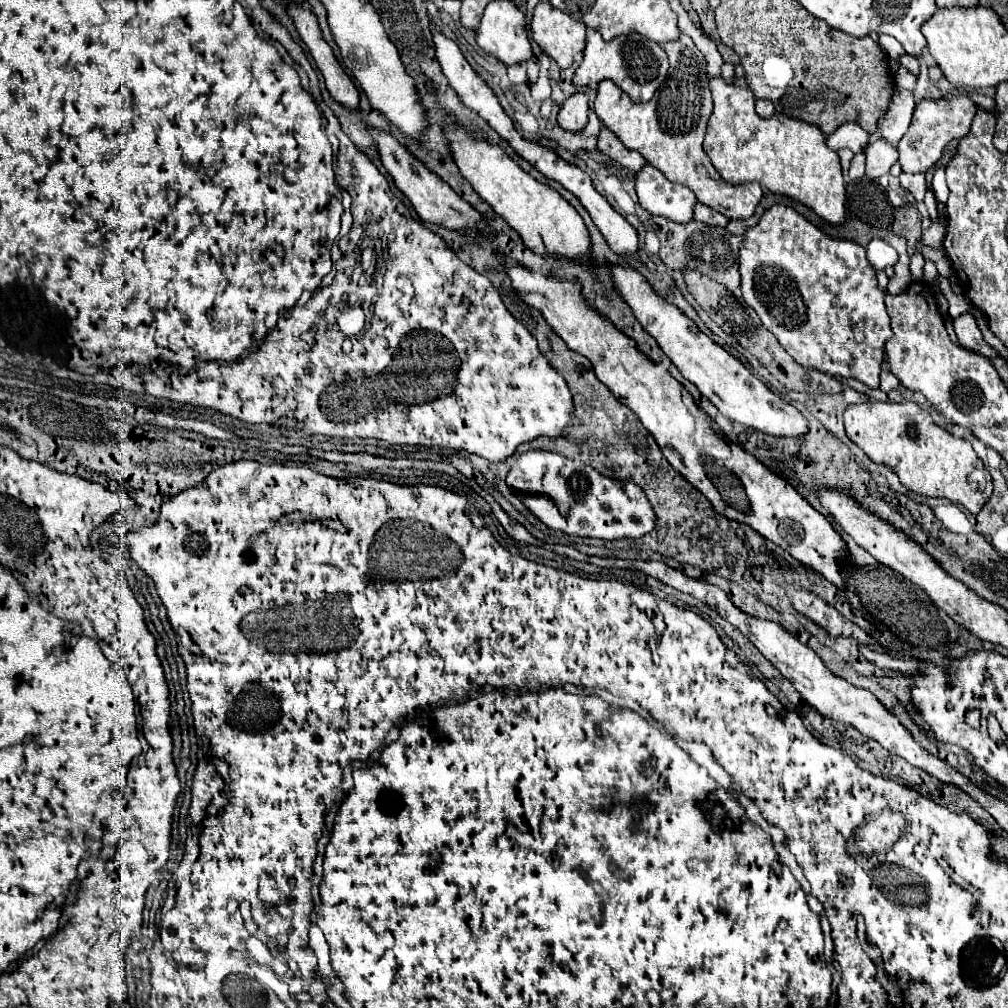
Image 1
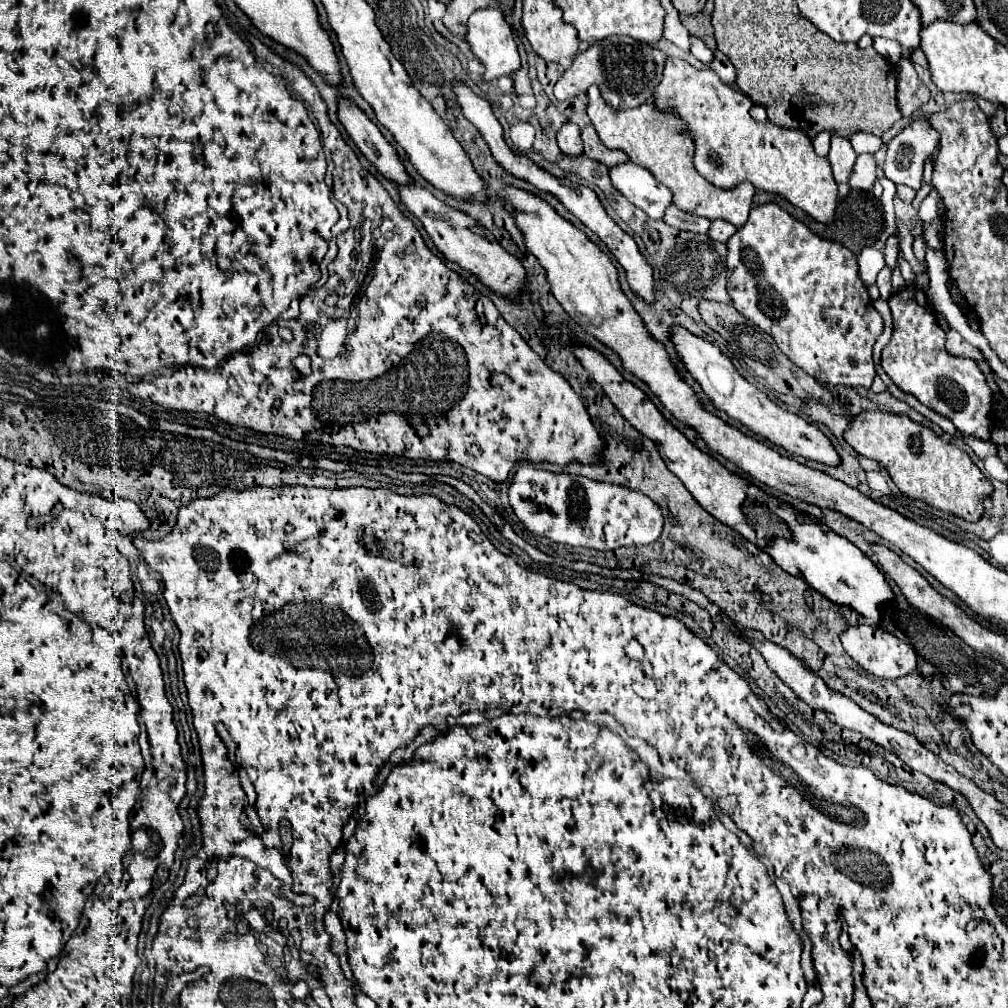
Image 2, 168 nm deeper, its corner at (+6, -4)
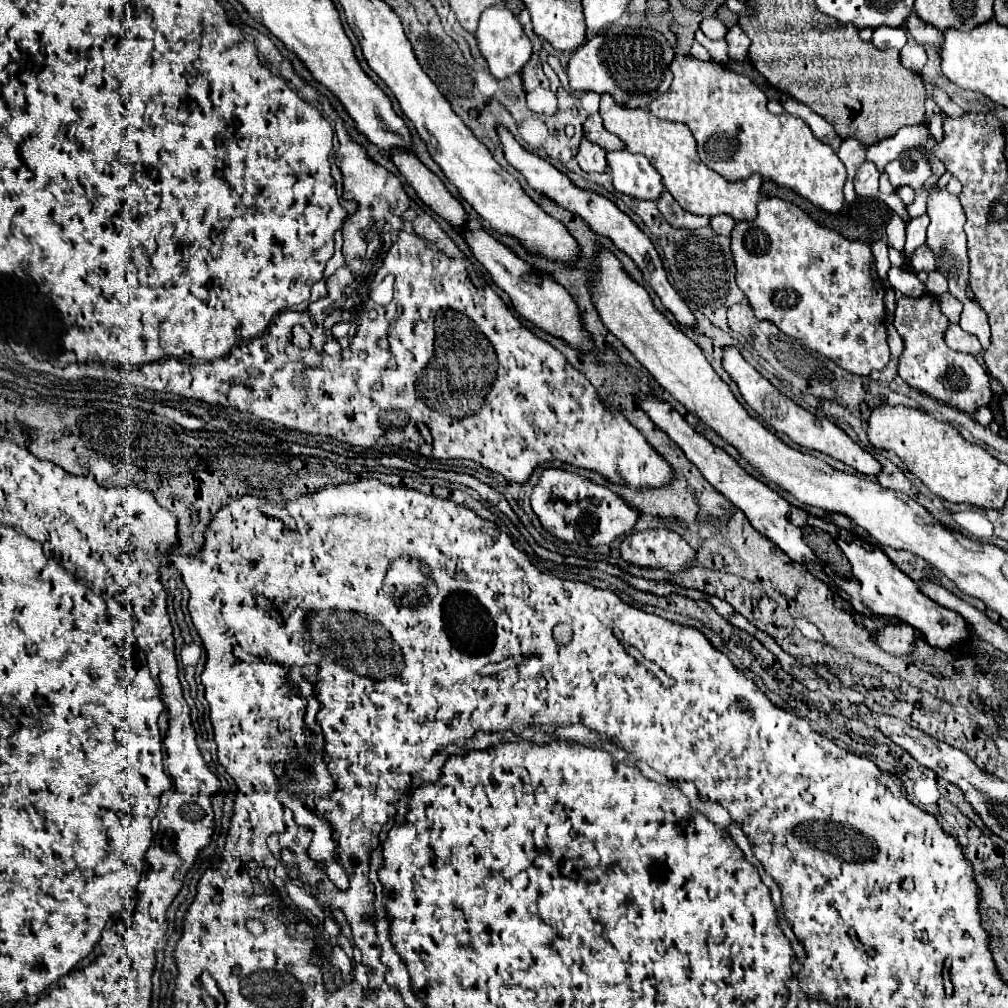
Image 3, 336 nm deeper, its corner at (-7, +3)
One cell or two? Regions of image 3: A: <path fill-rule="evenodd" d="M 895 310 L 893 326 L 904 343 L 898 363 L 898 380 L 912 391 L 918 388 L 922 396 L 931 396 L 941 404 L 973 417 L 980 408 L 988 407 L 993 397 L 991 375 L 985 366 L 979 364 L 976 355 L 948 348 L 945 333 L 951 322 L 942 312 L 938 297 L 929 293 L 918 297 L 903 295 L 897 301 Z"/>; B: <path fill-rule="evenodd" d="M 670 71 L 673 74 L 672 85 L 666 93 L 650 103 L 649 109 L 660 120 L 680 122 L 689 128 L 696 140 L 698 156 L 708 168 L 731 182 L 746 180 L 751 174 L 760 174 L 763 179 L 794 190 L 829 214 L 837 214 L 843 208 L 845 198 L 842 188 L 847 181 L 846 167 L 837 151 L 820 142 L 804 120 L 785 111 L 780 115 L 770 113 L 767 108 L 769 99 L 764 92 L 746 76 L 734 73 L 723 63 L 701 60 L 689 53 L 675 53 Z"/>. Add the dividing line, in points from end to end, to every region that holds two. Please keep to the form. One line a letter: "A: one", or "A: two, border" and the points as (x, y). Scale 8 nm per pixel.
A: one
B: one

